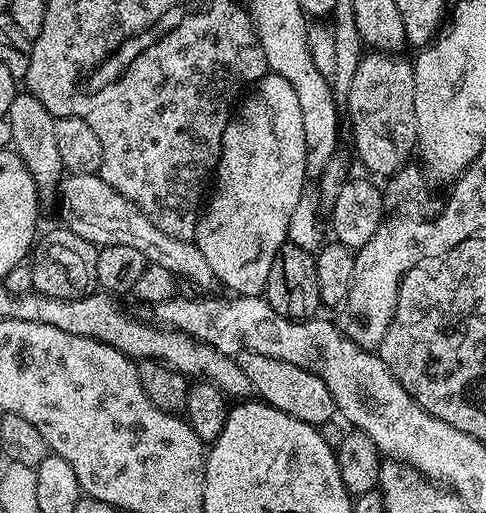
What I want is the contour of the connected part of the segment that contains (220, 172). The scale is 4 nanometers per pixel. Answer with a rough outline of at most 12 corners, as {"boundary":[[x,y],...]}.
{"boundary":[[267,73],[221,138],[195,242],[260,296],[307,190],[303,109]]}

